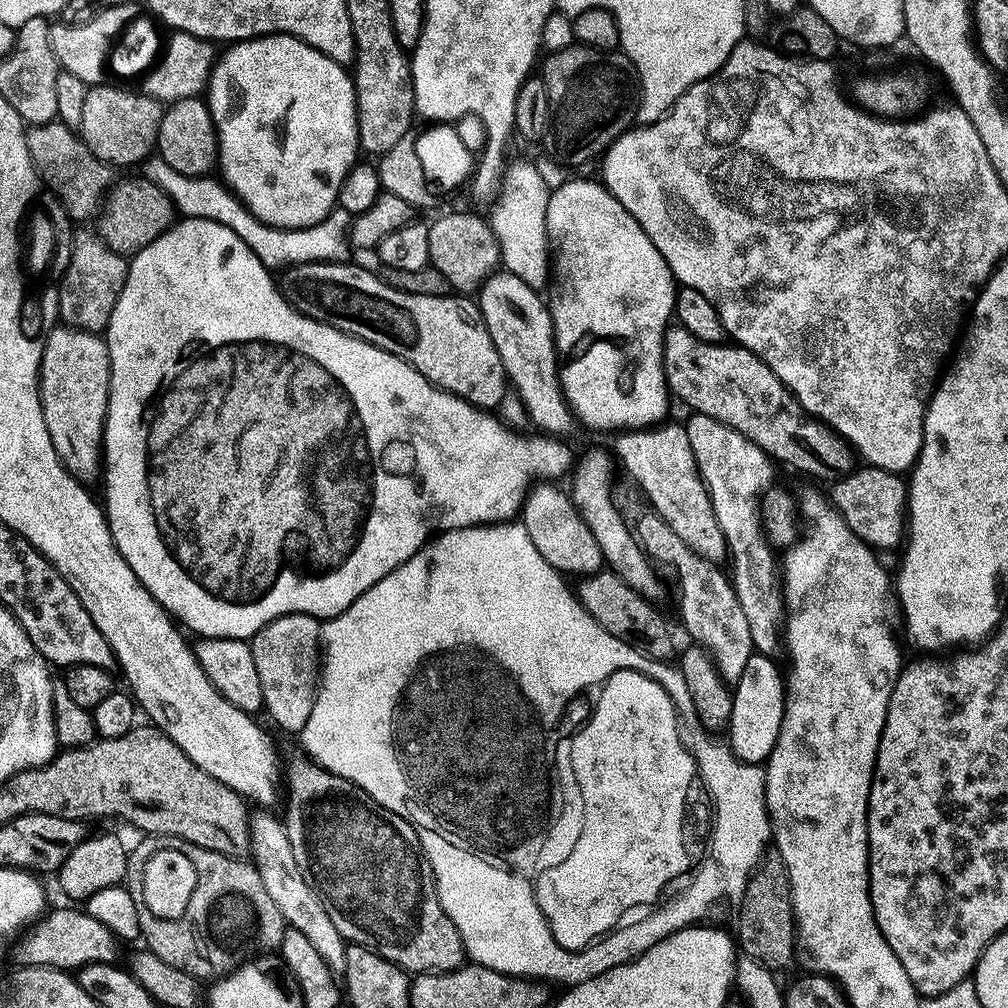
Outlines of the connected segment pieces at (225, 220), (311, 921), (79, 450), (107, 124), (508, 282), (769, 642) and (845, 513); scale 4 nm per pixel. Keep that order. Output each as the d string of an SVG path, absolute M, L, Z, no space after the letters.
M161 158L149 159L147 168L147 179L153 180L168 196L170 202L174 202L176 211L181 217L218 222L234 230L234 234L238 234L238 238L242 238L242 242L246 242L246 246L254 250L254 254L269 270L277 270L276 268L284 270L297 264L334 264L349 259L350 229L354 216L348 212L337 210L326 222L318 226L288 232L284 228L275 228L262 223L231 188L220 182L215 184L212 178L187 177L186 174L178 173Z
M260 810L252 816L252 850L251 859L254 867L260 873L262 886L274 898L274 906L282 910L285 925L306 934L310 938L318 954L330 965L333 972L340 974L348 967L349 945L338 934L338 926L330 922L330 914L322 902L322 898L308 884L308 879L302 874L298 862L294 858L294 846L288 837L287 827L280 824L272 816L267 816L267 811Z
M56 326L43 341L40 401L58 458L75 480L85 486L99 481L104 464L104 427L108 421L112 389L112 359L108 341L94 332Z
M93 87L89 91L80 128L82 139L101 162L111 165L113 169L132 168L140 163L143 165L157 147L165 105L139 91L119 92L116 88L108 87Z
M507 270L497 271L479 289L478 307L484 315L490 338L498 346L502 366L514 392L520 395L528 416L537 424L541 433L553 438L568 438L578 421L572 414L568 399L560 385L560 358L556 350L556 327L549 305L537 289L526 286Z
M696 414L691 418L693 420L686 424L690 446L694 446L694 458L698 462L700 476L708 487L722 534L726 534L732 564L730 579L738 594L738 602L742 602L742 611L750 622L750 638L754 638L759 655L775 657L776 651L782 648L786 609L784 594L778 583L778 556L776 560L772 553L774 545L762 519L762 501L773 491L777 465L757 444L730 426L709 416Z
M864 466L859 470L853 470L849 476L839 477L831 485L832 507L838 510L846 526L850 526L850 530L858 539L881 553L888 552L891 548L899 549L906 540L909 485L900 480L903 479L895 472Z

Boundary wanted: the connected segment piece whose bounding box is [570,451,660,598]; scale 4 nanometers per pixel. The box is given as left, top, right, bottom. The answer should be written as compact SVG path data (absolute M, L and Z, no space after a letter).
M611 451L588 452L581 460L579 457L571 473L570 495L586 526L594 530L594 538L598 538L598 546L602 546L607 567L617 576L621 576L638 594L656 598L660 592L660 580L652 569L653 561L634 535L633 529L628 529L623 514L616 509L616 504L612 501L612 483L616 480L616 472L618 473L618 464Z

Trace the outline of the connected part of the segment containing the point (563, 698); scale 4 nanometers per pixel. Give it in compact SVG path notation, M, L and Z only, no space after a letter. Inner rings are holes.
M509 522L509 523L507 523L507 524L497 524L497 525L495 525L495 526L481 526L481 527L479 527L479 528L463 528L463 529L462 529L462 530L458 530L458 531L457 531L457 532L445 532L445 533L443 533L443 534L440 534L440 535L437 535L437 536L436 536L436 537L435 537L435 539L433 539L433 540L432 540L432 541L431 541L431 542L429 542L429 543L427 543L427 544L425 544L425 546L424 546L424 548L423 548L423 550L421 550L421 551L420 551L420 553L418 553L418 555L417 555L417 556L415 556L415 557L414 557L414 558L410 558L410 562L406 562L406 563L405 563L405 564L404 564L404 565L402 565L402 567L400 567L400 568L399 568L399 569L398 569L398 570L394 570L394 574L390 574L390 575L389 575L389 576L387 576L387 577L386 577L386 578L382 578L382 582L378 582L378 586L374 586L374 587L373 587L373 588L371 588L371 589L370 589L370 590L369 590L369 592L367 592L367 593L366 593L366 594L362 594L362 598L358 598L358 602L354 602L354 606L350 606L350 610L346 610L346 611L345 611L345 612L344 612L344 613L342 613L342 615L341 615L341 616L338 616L338 617L336 617L336 619L334 619L334 620L330 620L330 621L327 621L327 623L325 623L325 624L324 624L324 625L323 625L323 628L322 628L322 640L323 640L323 643L324 643L324 644L325 644L325 645L326 645L326 663L325 663L325 664L324 664L324 665L323 665L323 668L322 668L322 683L321 683L321 684L320 684L320 685L319 685L319 688L318 688L318 702L317 702L317 703L316 703L316 705L315 705L315 706L314 706L314 714L310 714L310 722L309 722L309 723L308 723L308 724L307 724L307 726L306 726L306 727L304 727L304 731L303 731L303 733L302 733L302 739L304 739L304 748L305 748L305 750L304 750L304 749L303 749L303 751L304 751L304 752L305 752L305 753L307 753L307 755L308 755L308 756L309 756L309 757L311 757L311 759L312 759L312 760L313 760L313 761L315 761L315 763L317 763L317 764L319 764L319 765L320 765L320 767L321 767L321 768L323 768L323 769L324 769L324 771L326 771L326 772L331 772L331 773L332 773L332 775L334 775L334 776L341 776L341 777L342 777L342 778L343 778L343 780L348 780L348 781L350 781L350 783L351 783L351 784L354 784L354 785L356 785L356 787L357 787L357 788L359 788L359 789L360 789L360 791L361 791L361 792L363 792L363 793L364 793L364 795L365 795L365 796L367 796L367 797L368 797L368 799L369 799L369 800L371 800L371 801L372 801L372 803L373 803L373 804L375 804L375 805L377 805L377 806L379 806L379 807L380 807L380 808L381 808L381 809L383 809L383 811L384 811L384 812L385 812L385 813L388 813L388 814L391 814L391 815L393 815L393 816L395 816L395 817L397 817L397 818L399 818L399 819L402 819L402 820L404 820L404 821L406 821L406 822L407 822L407 823L408 823L408 824L411 824L411 826L412 826L412 828L413 828L413 829L414 829L414 831L416 831L416 833L417 833L417 834L418 834L418 838L419 838L419 839L420 839L420 845L422 845L422 847L423 847L423 848L424 848L424 855L425 855L425 856L427 856L427 858L428 858L428 865L429 865L429 866L431 866L431 868L432 868L432 873L434 873L434 875L435 875L435 876L436 876L436 892L437 892L437 894L438 894L438 895L439 895L439 896L440 896L440 901L441 901L441 902L442 902L442 906L443 906L443 907L444 907L444 909L445 909L445 910L446 910L446 914L447 914L447 915L448 915L448 916L449 916L449 917L450 917L450 918L451 918L451 920L452 920L452 921L453 921L453 922L454 922L454 926L455 926L455 927L456 927L456 929L457 929L457 930L458 930L458 934L459 934L459 935L460 935L460 937L461 937L461 938L462 938L462 942L463 942L463 943L464 943L464 950L465 950L465 953L467 953L467 955L468 955L468 956L469 956L469 957L470 957L470 960L471 960L471 963L472 963L472 964L473 964L473 965L476 965L476 966L479 966L479 967L481 967L481 968L489 968L489 969L490 969L490 970L494 970L494 971L495 971L495 972L497 972L497 973L498 973L498 974L506 974L506 975L507 975L507 976L523 976L523 977L524 977L524 979L525 979L525 980L535 980L535 981L537 981L537 982L551 982L551 983L552 983L552 984L553 984L553 985L555 985L555 984L554 984L554 983L556 983L556 984L564 984L564 985L563 985L563 986L575 986L575 985L578 985L578 984L581 984L581 983L582 983L582 982L590 982L590 981L591 981L591 980L593 980L593 979L594 979L594 978L598 978L598 977L599 977L599 976L601 976L601 975L602 975L602 974L610 974L610 970L618 970L618 966L626 966L626 965L627 965L627 964L629 964L629 963L630 963L630 962L634 962L634 961L635 961L635 960L637 960L637 959L638 959L638 958L642 958L642 957L643 957L643 956L645 956L645 955L646 955L646 954L647 954L647 953L648 953L648 952L649 952L649 950L650 950L650 949L652 949L652 948L653 948L653 947L654 947L654 946L658 946L658 942L662 942L662 941L663 941L663 940L665 940L665 939L666 939L666 938L667 938L667 937L668 937L668 936L673 936L673 935L674 935L674 934L675 934L675 932L681 932L681 931L682 931L682 930L683 930L683 929L684 929L684 928L691 928L691 927L693 927L693 926L696 926L696 925L699 925L699 924L700 924L700 923L701 923L701 921L703 921L703 920L700 920L700 919L702 919L702 918L703 918L703 916L704 916L704 915L706 915L706 914L707 914L707 912L708 912L708 908L712 908L712 907L714 907L714 906L715 906L715 904L716 904L716 903L718 903L718 902L719 902L719 900L720 900L720 899L722 899L722 898L723 898L723 896L729 896L729 898L730 898L730 899L732 899L732 900L733 900L733 902L739 902L739 901L741 901L741 900L743 900L743 898L744 898L744 891L746 891L746 890L747 890L747 889L748 889L748 882L749 882L749 880L751 880L751 879L752 879L752 877L753 877L753 875L754 875L754 873L755 873L755 871L756 871L756 869L757 869L757 868L759 868L759 866L760 866L760 862L761 862L761 860L763 860L763 859L764 859L764 857L765 857L765 855L766 855L766 853L767 853L767 852L768 852L768 851L769 851L769 848L770 848L770 845L771 845L771 844L772 844L772 843L773 843L773 840L774 840L774 837L773 837L773 834L772 834L772 820L771 820L771 819L770 819L770 817L769 817L769 816L768 816L768 803L767 803L767 802L766 802L766 784L767 784L767 782L766 782L766 780L765 780L765 769L764 769L764 768L763 768L763 767L760 767L760 766L757 766L757 765L754 765L754 764L744 764L744 763L742 763L742 761L741 761L741 760L738 760L738 759L737 759L737 758L736 758L736 755L735 755L735 754L733 754L733 753L732 753L732 749L731 749L731 747L729 747L729 745L728 745L728 744L727 744L727 743L725 743L725 741L724 741L724 740L723 740L723 739L720 739L720 738L716 738L716 739L714 739L714 736L713 736L713 733L711 733L711 732L707 732L707 731L706 731L706 730L705 730L705 728L704 728L704 727L703 727L703 726L702 726L702 722L701 722L701 721L700 721L700 719L699 719L699 718L698 718L698 710L694 710L694 698L690 698L690 689L689 689L689 688L687 688L687 686L686 686L686 678L685 678L685 677L684 677L684 676L683 676L683 675L682 675L682 673L681 673L681 672L680 672L680 669L679 669L679 667L676 667L676 666L673 666L673 665L672 665L672 664L671 664L671 663L668 663L668 662L665 662L665 661L662 661L662 660L652 660L652 659L650 659L650 658L649 658L649 656L643 656L643 654L642 654L642 653L640 653L640 652L639 652L639 651L638 651L638 650L634 650L634 649L633 649L633 648L631 648L631 647L630 647L630 646L626 646L626 642L622 642L622 641L621 641L621 640L619 640L619 639L618 639L618 638L614 638L614 634L606 634L606 630L602 630L602 626L598 626L598 622L597 622L597 621L596 621L596 620L595 620L595 618L593 618L593 616L592 616L592 615L591 615L591 614L589 614L589 613L588 613L588 612L587 612L587 611L586 611L586 609L584 609L584 607L583 607L583 606L581 606L581 604L580 604L580 601L579 601L579 599L578 599L578 596L577 596L577 593L576 593L576 592L575 592L575 591L573 591L573 589L572 589L572 592L571 592L571 590L570 590L570 589L568 589L568 588L567 588L567 586L566 586L566 585L564 585L564 583L566 583L566 580L565 580L565 577L564 577L564 576L563 576L563 575L561 575L561 573L558 573L558 572L556 572L556 571L554 571L554 570L553 570L553 569L552 569L552 568L551 568L551 567L550 567L550 565L548 565L548 563L547 563L547 562L546 562L546 558L542 558L542 554L538 554L538 546L534 546L534 542L530 542L530 534L529 534L529 533L528 533L528 532L527 532L527 530L526 530L526 529L524 529L524 526L523 526L523 523L520 523L520 522ZM632 673L634 673L634 674L643 674L643 676L648 676L648 677L650 677L650 678L651 678L651 679L652 679L652 680L653 680L653 681L654 681L654 682L658 682L658 686L662 686L662 687L663 687L663 688L666 688L666 689L667 689L667 690L668 690L668 693L669 693L669 694L670 694L670 698L671 698L671 699L672 699L672 701L673 701L673 702L674 702L674 706L675 706L675 707L676 707L676 714L677 714L677 716L679 716L679 717L680 717L680 737L681 737L681 738L682 738L682 742L683 742L683 743L684 743L684 745L685 745L685 746L686 746L686 750L687 750L687 751L688 751L688 752L691 752L691 754L692 754L692 756L693 756L693 758L694 758L694 759L696 759L696 767L697 767L697 769L698 769L698 776L699 776L699 779L700 779L700 780L701 780L701 781L702 781L702 783L703 783L703 785L704 785L704 787L705 787L705 788L707 788L707 790L708 790L708 795L709 795L709 796L711 796L711 797L712 797L712 799L713 799L713 801L714 801L714 823L713 823L713 826L712 826L712 842L711 842L711 845L710 845L710 860L713 860L713 862L714 862L714 863L716 863L716 872L717 872L717 874L718 874L718 875L720 875L720 876L708 876L708 877L706 877L706 878L705 878L705 880L704 880L704 885L702 885L702 886L701 886L701 888L700 888L700 889L698 889L698 890L697 890L697 892L696 892L696 893L694 893L694 894L693 894L693 896L692 896L692 897L690 897L690 898L689 898L689 900L688 900L688 908L664 908L664 909L662 909L662 910L661 910L661 912L660 912L660 913L658 913L658 914L657 914L657 916L648 916L648 917L646 917L646 918L645 918L645 920L640 920L640 921L638 921L638 922L637 922L637 924L628 924L628 923L625 923L625 924L624 924L624 925L623 925L623 926L620 926L620 927L617 927L617 928L616 928L616 929L615 929L615 930L613 930L613 931L611 931L611 932L609 932L609 933L608 933L608 935L607 935L607 936L605 936L605 937L603 937L603 939L601 939L601 940L600 940L600 941L599 941L599 942L597 942L597 943L595 943L595 944L591 944L591 946L589 946L589 948L586 948L586 949L584 949L584 951L582 951L582 952L571 952L571 951L570 951L570 950L562 950L562 946L558 946L558 942L554 942L554 934L550 934L550 930L549 930L549 929L548 929L548 927L546 927L546 924L545 924L545 922L544 922L544 919L542 919L542 917L541 917L541 916L540 916L540 912L539 912L539 910L538 910L538 909L537 909L537 903L535 903L535 902L534 902L534 896L535 896L535 895L534 895L534 894L530 894L530 881L529 881L529 875L530 875L530 874L532 874L532 866L533 866L533 863L534 863L534 861L535 861L535 860L536 860L536 856L537 856L537 854L540 854L540 853L541 853L541 852L542 852L542 846L543 846L543 845L544 845L544 844L545 844L545 843L547 843L547 839L546 839L546 837L544 837L544 828L545 828L545 819L546 819L546 818L547 818L547 816L549 816L549 812L548 812L548 810L549 810L549 808L552 808L552 796L548 796L548 792L550 792L550 791L551 791L551 789L550 789L550 784L548 784L548 782L547 782L547 772L546 772L546 770L544 770L544 769L543 769L543 768L542 768L542 758L543 758L543 757L544 757L544 755L546 755L546 745L545 745L545 744L544 744L544 742L543 742L543 739L544 739L544 730L545 730L545 728L546 728L546 727L549 727L549 726L550 726L550 725L551 725L551 724L564 724L564 726L566 726L566 724L570 724L570 720L572 720L572 718L574 718L574 712L576 712L576 708L578 708L578 704L580 704L580 706L582 706L582 704L584 704L584 688L583 688L583 686L585 686L585 684L591 684L591 683L592 683L592 681L596 681L596 680L600 680L600 678L604 678L604 682L606 682L606 688L608 688L608 686L609 686L609 684L612 684L612 680L614 680L614 679L615 679L615 678L616 678L616 676L619 676L619 675L629 675L629 674L632 674Z

